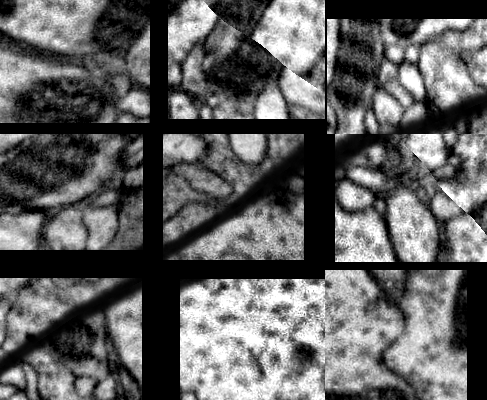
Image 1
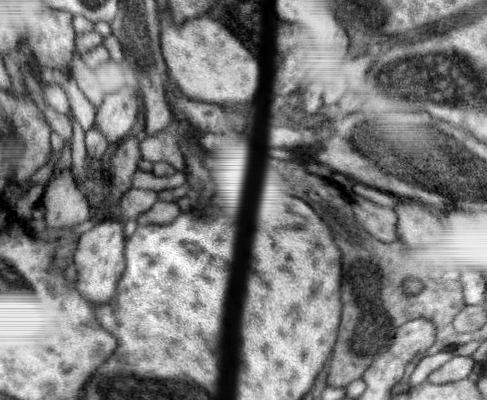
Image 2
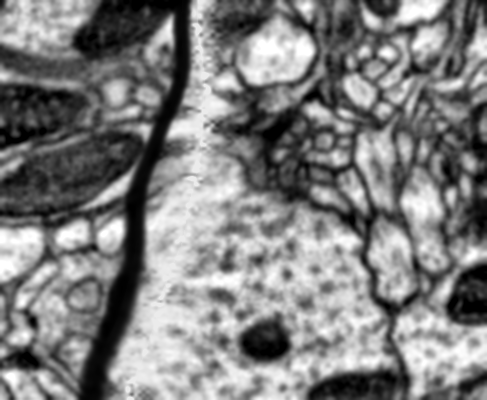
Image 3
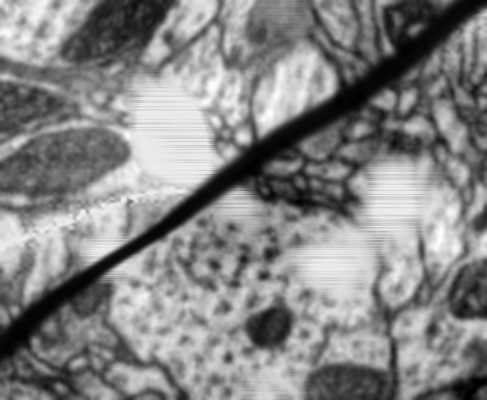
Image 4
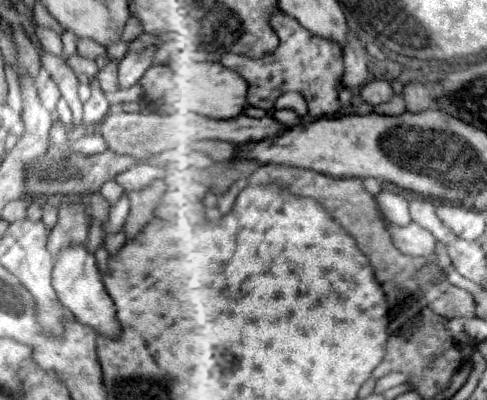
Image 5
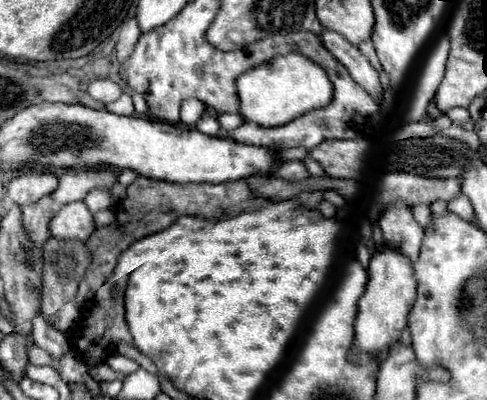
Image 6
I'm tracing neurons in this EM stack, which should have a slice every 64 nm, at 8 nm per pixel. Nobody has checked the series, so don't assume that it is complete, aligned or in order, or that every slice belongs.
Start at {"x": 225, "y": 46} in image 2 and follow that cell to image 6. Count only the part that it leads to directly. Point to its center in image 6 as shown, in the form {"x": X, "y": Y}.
{"x": 297, "y": 82}

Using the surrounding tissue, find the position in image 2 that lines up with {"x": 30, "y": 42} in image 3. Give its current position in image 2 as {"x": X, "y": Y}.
{"x": 436, "y": 12}

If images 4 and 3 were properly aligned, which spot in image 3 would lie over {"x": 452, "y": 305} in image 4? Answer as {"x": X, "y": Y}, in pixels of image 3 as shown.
{"x": 451, "y": 311}

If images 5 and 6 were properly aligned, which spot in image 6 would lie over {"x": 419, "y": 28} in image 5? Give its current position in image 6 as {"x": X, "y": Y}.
{"x": 66, "y": 31}

